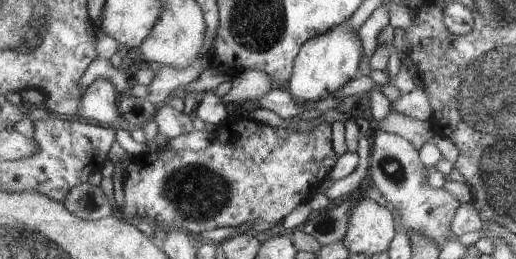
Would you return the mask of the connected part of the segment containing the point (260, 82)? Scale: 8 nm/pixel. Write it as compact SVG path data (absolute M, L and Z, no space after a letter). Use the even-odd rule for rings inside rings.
M243 70L231 82L231 89L221 97L223 105L238 100L261 100L274 90L288 90L288 87L277 86L271 77L258 70Z

